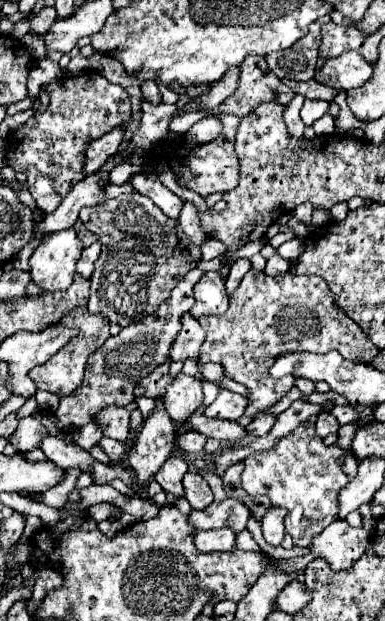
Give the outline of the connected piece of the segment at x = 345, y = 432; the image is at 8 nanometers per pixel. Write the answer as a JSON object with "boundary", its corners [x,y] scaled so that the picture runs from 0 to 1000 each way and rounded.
{"boundary":[[[896,683],[881,689],[881,705],[870,712],[870,718],[891,721],[891,725],[912,725],[912,709],[917,709],[917,696],[927,692],[927,683]]]}

